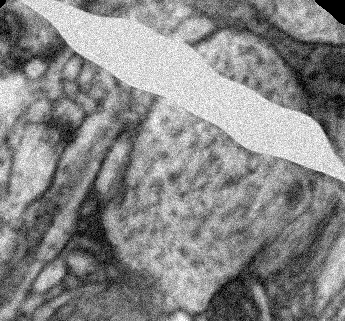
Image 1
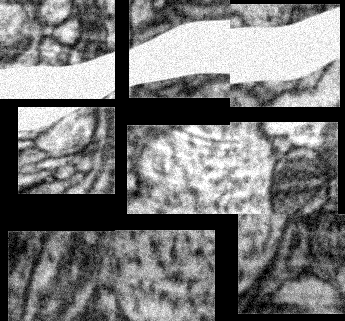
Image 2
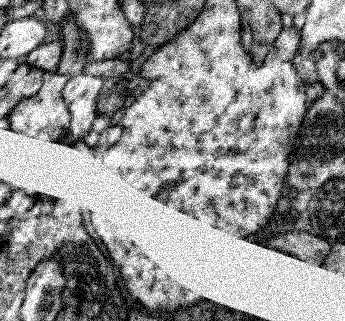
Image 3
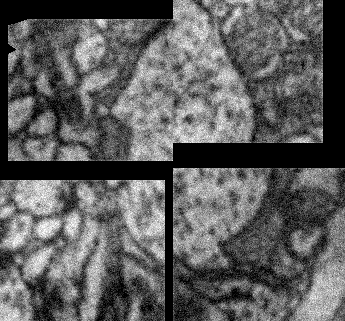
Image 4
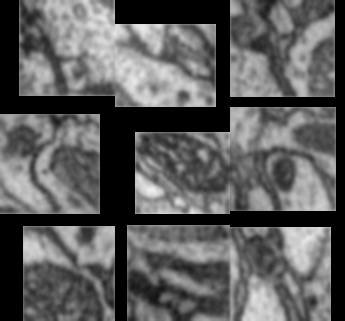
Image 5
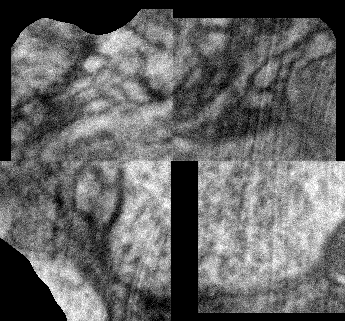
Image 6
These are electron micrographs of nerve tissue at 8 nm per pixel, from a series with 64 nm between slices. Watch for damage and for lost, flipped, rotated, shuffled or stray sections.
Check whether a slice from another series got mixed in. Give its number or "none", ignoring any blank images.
5

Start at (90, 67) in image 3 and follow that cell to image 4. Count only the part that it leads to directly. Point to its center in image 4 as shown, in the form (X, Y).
(94, 82)

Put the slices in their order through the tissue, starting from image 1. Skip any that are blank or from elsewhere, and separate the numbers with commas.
1, 6, 2, 4, 3

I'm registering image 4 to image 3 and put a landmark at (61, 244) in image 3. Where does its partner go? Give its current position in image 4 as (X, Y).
(99, 266)

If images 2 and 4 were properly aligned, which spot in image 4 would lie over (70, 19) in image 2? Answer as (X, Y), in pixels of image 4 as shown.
(44, 108)

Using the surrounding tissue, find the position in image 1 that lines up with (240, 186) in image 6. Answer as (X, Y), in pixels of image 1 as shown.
(171, 192)

